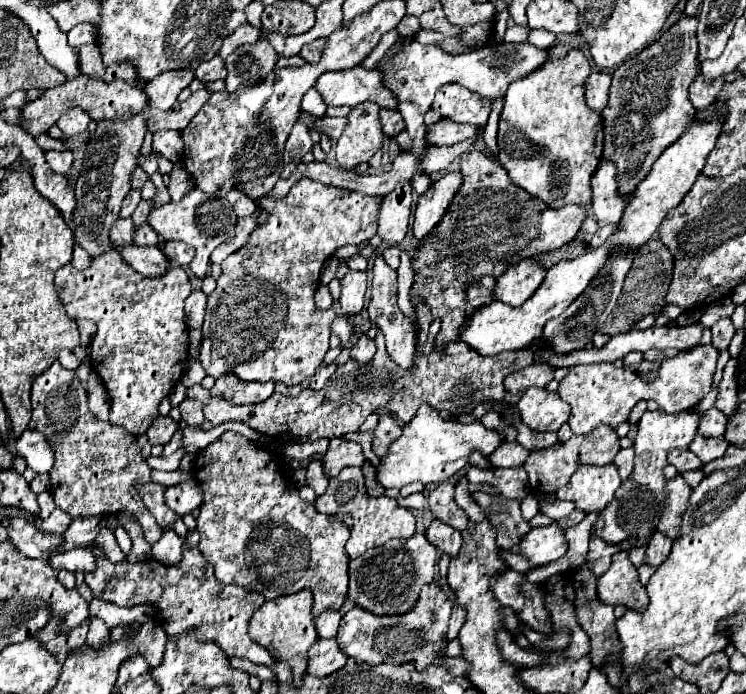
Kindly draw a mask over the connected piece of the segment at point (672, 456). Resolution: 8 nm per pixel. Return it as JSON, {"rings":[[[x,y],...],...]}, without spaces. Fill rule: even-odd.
{"rings":[[[671,450],[667,454],[667,462],[673,464],[681,474],[687,470],[695,470],[695,468],[703,466],[701,460],[691,450]]]}

